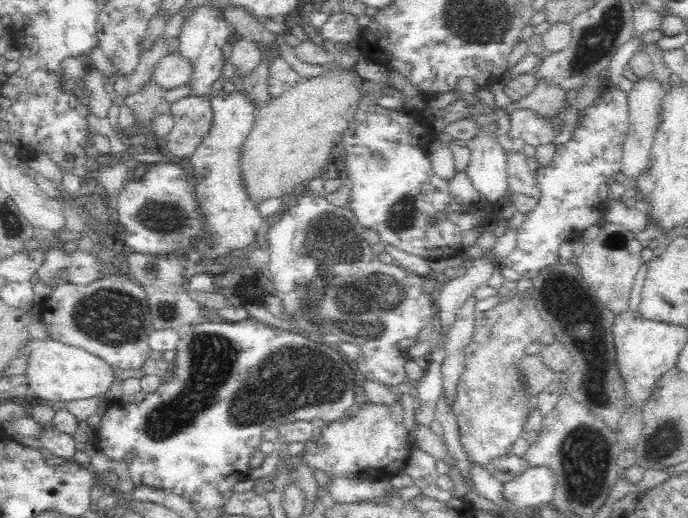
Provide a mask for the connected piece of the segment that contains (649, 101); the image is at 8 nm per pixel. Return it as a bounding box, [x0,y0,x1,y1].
[619,79,662,182]

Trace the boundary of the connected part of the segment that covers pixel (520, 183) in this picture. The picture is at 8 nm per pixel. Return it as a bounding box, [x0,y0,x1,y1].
[507,152,542,202]

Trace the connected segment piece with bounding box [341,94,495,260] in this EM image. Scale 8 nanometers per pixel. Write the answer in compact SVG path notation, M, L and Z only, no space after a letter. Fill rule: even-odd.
M362 95L356 99L351 119L341 136L341 144L346 153L343 175L351 182L347 207L358 220L358 225L365 231L376 232L386 248L427 260L452 258L460 255L464 249L460 237L462 232L473 230L478 220L489 221L495 216L494 207L488 205L481 210L470 212L476 203L460 205L452 202L449 181L440 178L429 163L425 146L432 134L419 113L409 109L386 109L372 96ZM434 215L442 219L442 223L432 228L428 222Z

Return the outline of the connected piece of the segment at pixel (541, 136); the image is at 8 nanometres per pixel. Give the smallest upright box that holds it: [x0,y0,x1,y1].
[507,109,554,147]

